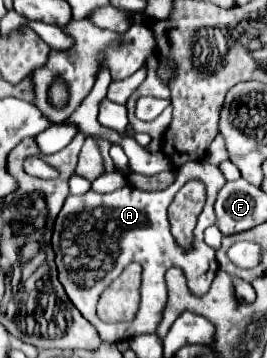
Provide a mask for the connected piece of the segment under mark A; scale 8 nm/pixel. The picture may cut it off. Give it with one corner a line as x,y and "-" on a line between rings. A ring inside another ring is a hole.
189,161
181,169
177,169
175,181
163,191
141,191
133,185
125,185
113,193
95,193
89,191
85,195
69,195
65,205
55,221
53,229
53,251
55,251
55,265
59,271
59,281
71,299
71,303
81,311
81,315
97,327
101,341
123,341
131,339
141,333
155,333
155,327
161,319
161,311
167,301
165,289
165,271
169,267
181,267
187,285
195,295
203,295
215,273
217,273
217,259
215,249
203,241
203,231
215,223
215,197
217,191
225,185
218,166
209,165
205,161
-
191,179
197,179
207,189
207,205
198,217
198,222
193,233
193,245
189,249
181,247
175,237
171,235
167,207
171,205
175,193
-
109,227
109,231
107,231
-
129,263
141,263
141,307
137,317
129,323
103,323
97,313
97,295
115,279
-
91,289
91,293
89,293

